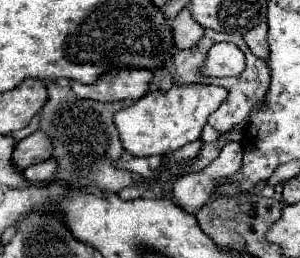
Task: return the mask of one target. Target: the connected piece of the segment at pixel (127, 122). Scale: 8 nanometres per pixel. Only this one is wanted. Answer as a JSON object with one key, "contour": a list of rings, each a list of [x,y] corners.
{"contour":[[[172,84],[168,92],[148,92],[132,106],[122,108],[114,116],[114,124],[120,132],[124,148],[132,156],[154,156],[174,152],[188,142],[200,138],[206,118],[226,100],[228,92],[222,86],[210,84]]]}

